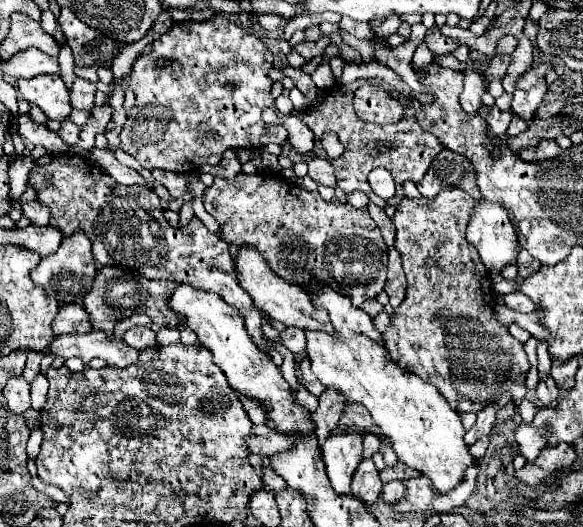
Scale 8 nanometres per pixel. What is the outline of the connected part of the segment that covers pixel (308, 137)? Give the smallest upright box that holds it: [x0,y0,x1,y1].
[285,115,313,153]

